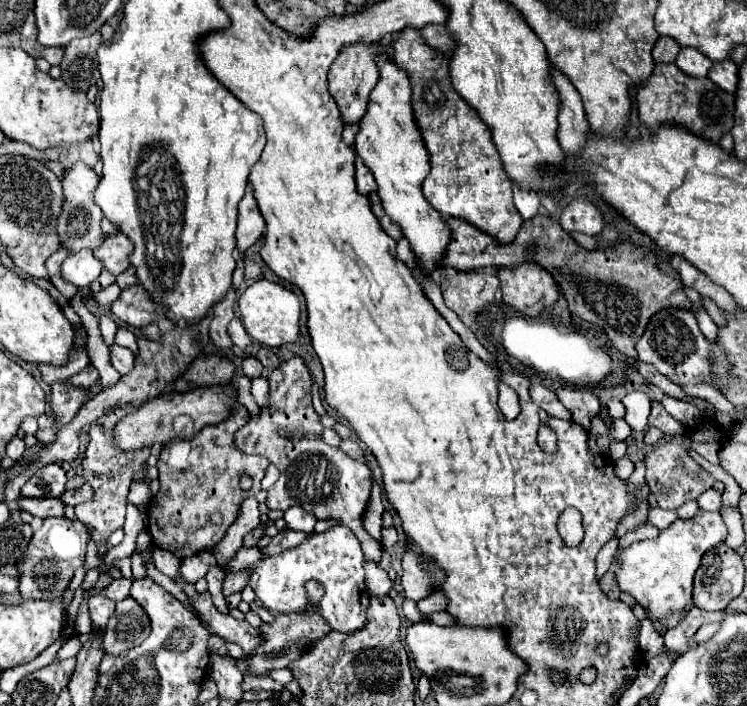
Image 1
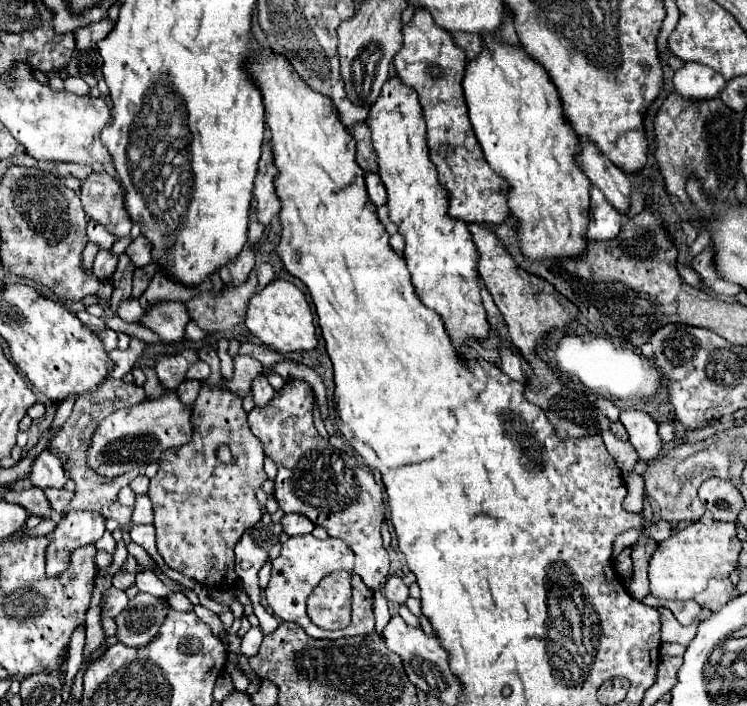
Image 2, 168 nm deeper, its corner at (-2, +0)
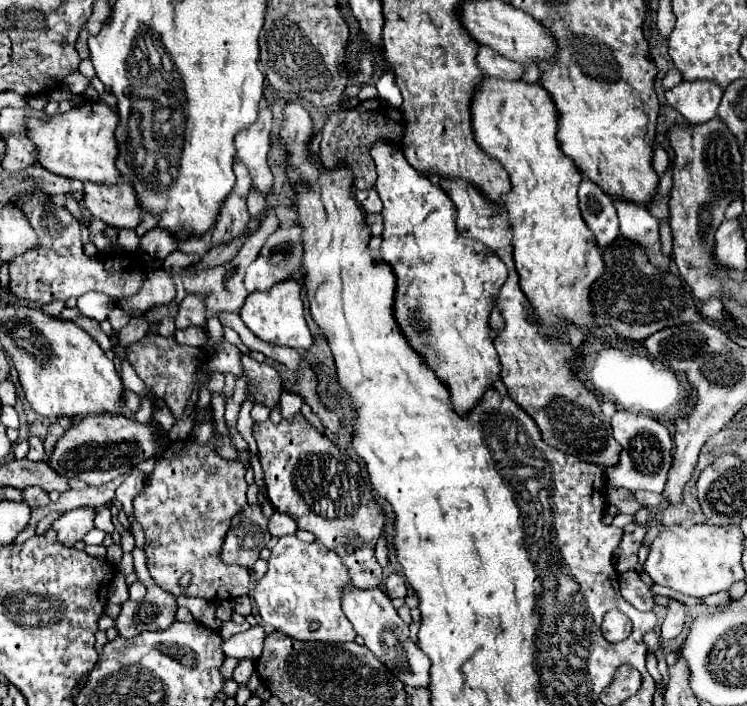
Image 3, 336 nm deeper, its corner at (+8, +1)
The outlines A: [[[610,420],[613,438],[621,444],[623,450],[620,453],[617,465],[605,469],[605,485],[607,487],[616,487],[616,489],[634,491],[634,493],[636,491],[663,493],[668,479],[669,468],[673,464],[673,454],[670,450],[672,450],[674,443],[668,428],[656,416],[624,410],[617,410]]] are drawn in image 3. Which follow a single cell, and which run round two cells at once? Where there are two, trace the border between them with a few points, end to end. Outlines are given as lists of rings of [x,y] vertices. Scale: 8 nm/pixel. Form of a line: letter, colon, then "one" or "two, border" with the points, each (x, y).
A: one

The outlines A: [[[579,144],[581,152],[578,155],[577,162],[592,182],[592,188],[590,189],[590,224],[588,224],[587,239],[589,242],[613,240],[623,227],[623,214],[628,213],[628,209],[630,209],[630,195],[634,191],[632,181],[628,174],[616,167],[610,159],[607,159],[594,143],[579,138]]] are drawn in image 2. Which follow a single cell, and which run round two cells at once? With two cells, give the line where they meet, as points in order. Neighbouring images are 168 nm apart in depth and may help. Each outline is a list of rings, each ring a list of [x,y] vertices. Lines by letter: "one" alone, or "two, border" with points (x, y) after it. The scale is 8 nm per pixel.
A: two, border (592, 186), (594, 185), (622, 214)

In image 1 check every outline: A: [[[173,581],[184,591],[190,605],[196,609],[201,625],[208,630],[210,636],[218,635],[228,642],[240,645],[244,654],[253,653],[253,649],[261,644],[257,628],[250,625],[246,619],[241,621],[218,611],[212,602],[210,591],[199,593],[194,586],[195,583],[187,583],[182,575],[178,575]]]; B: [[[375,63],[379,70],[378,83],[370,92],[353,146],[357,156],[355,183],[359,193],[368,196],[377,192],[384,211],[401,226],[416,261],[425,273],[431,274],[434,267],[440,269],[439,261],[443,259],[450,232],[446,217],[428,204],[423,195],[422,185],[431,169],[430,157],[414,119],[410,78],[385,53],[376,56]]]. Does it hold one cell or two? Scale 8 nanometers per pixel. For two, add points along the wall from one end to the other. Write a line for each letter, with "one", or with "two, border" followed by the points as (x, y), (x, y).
A: one
B: two, border (357, 157), (373, 176), (377, 191)

